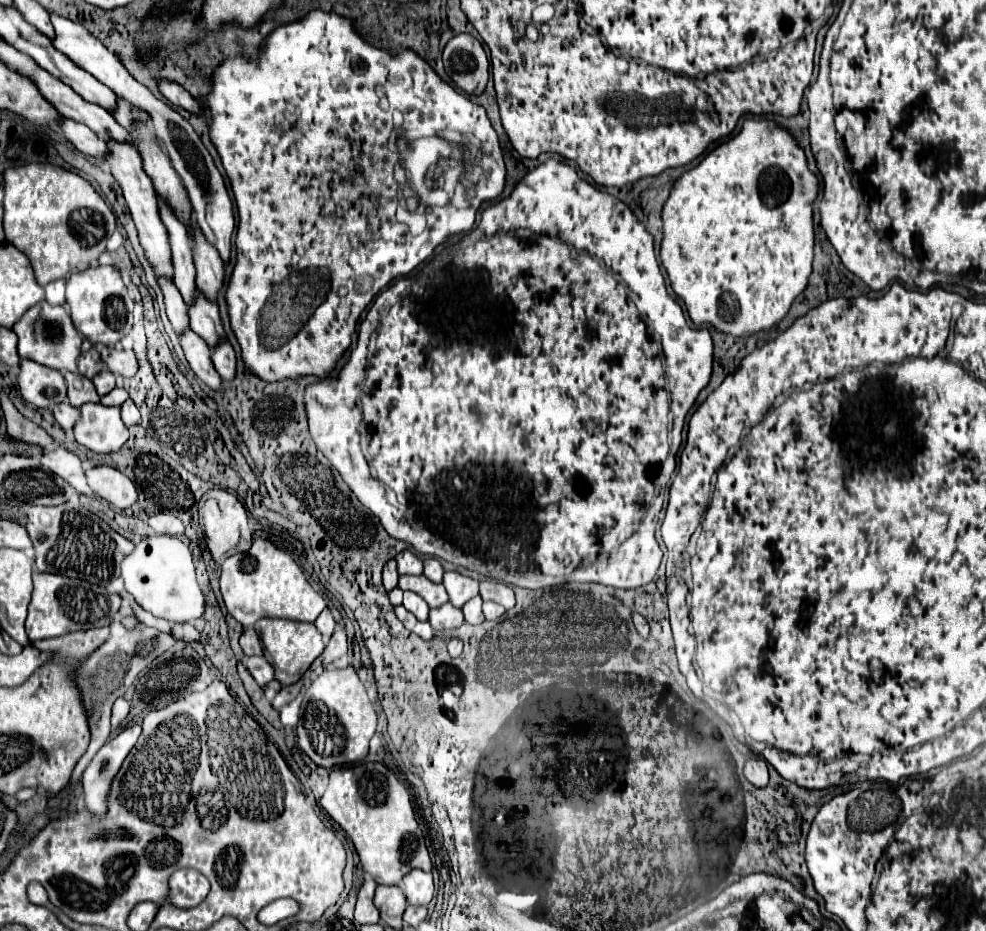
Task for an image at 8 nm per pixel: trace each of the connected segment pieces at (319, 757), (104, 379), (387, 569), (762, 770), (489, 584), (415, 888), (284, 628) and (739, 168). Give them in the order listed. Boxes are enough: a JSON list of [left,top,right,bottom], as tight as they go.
[[296,667,376,767],[92,369,114,397],[382,559,398,591],[744,759,768,787],[480,581,514,609],[400,869,434,905],[254,619,324,687],[660,119,818,337]]

